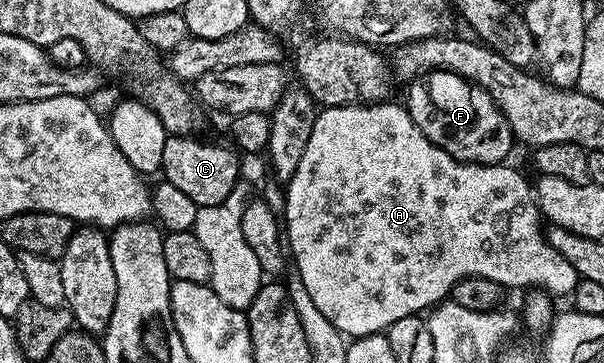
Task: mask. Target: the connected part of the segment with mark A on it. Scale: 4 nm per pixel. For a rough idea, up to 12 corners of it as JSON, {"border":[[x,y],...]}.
{"border":[[323,108],[286,247],[345,337],[466,277],[571,296],[534,187]]}

